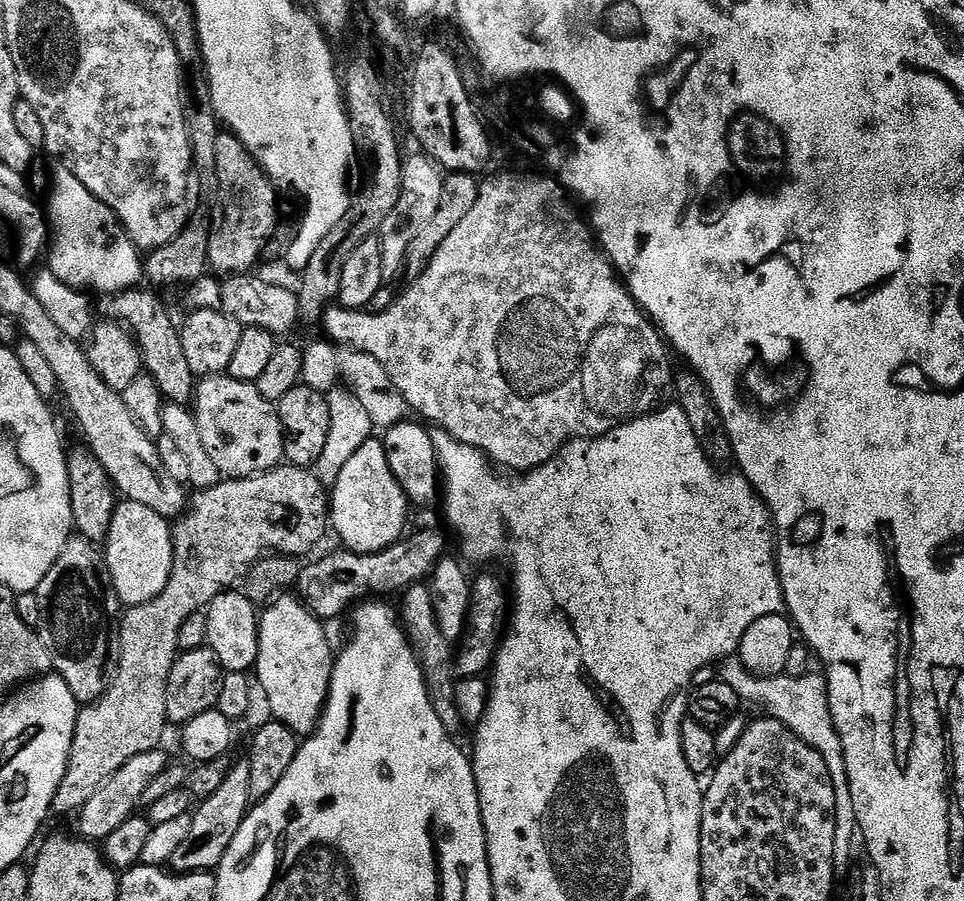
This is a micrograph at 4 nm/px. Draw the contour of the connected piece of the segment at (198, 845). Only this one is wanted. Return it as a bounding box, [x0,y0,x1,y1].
[169,764,252,873]

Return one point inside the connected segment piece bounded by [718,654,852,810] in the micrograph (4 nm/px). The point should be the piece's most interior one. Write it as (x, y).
(801, 703)

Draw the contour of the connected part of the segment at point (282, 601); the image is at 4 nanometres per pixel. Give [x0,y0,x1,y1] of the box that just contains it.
[254,594,334,737]

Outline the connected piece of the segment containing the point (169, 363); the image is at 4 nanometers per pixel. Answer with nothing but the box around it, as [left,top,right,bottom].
[96,288,196,405]

